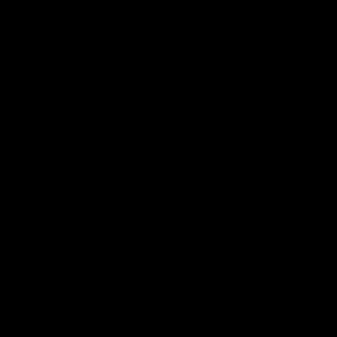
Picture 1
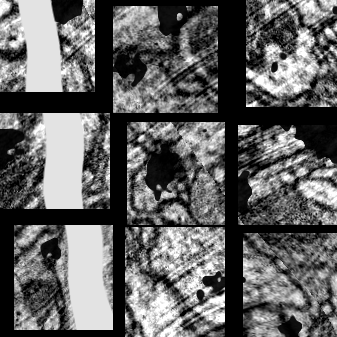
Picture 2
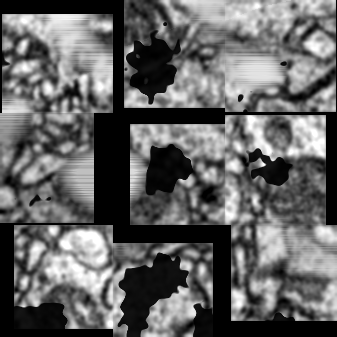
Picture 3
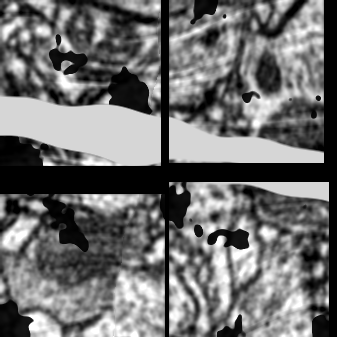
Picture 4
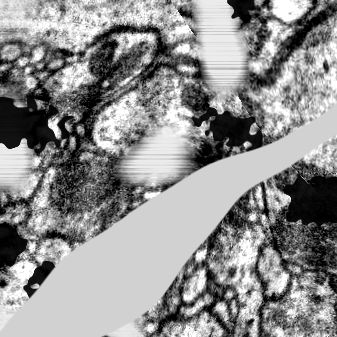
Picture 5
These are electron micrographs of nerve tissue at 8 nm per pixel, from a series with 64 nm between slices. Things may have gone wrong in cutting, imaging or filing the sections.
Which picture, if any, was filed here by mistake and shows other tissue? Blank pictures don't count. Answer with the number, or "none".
none

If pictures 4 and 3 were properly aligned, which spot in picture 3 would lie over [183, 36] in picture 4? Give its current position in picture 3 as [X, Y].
[205, 77]

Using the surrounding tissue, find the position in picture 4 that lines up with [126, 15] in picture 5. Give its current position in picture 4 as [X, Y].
[102, 2]

